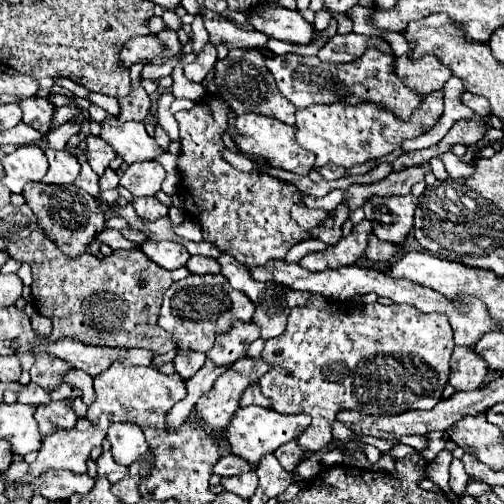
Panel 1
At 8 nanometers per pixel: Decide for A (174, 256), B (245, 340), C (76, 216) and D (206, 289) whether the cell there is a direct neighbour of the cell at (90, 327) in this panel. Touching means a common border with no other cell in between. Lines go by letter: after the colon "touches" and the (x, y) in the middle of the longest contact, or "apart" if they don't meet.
A: touches (153, 261)
B: apart
C: touches (61, 249)
D: touches (158, 315)

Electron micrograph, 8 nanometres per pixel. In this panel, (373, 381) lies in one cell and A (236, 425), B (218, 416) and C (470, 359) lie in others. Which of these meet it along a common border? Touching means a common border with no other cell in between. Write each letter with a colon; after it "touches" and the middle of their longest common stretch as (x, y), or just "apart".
A: touches (294, 414)
B: touches (267, 363)
C: touches (449, 364)

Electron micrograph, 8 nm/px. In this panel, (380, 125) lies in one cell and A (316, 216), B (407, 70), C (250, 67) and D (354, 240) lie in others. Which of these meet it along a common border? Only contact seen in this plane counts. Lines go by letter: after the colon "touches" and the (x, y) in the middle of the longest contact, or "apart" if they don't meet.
A: apart
B: touches (432, 92)
C: touches (295, 116)
D: apart

